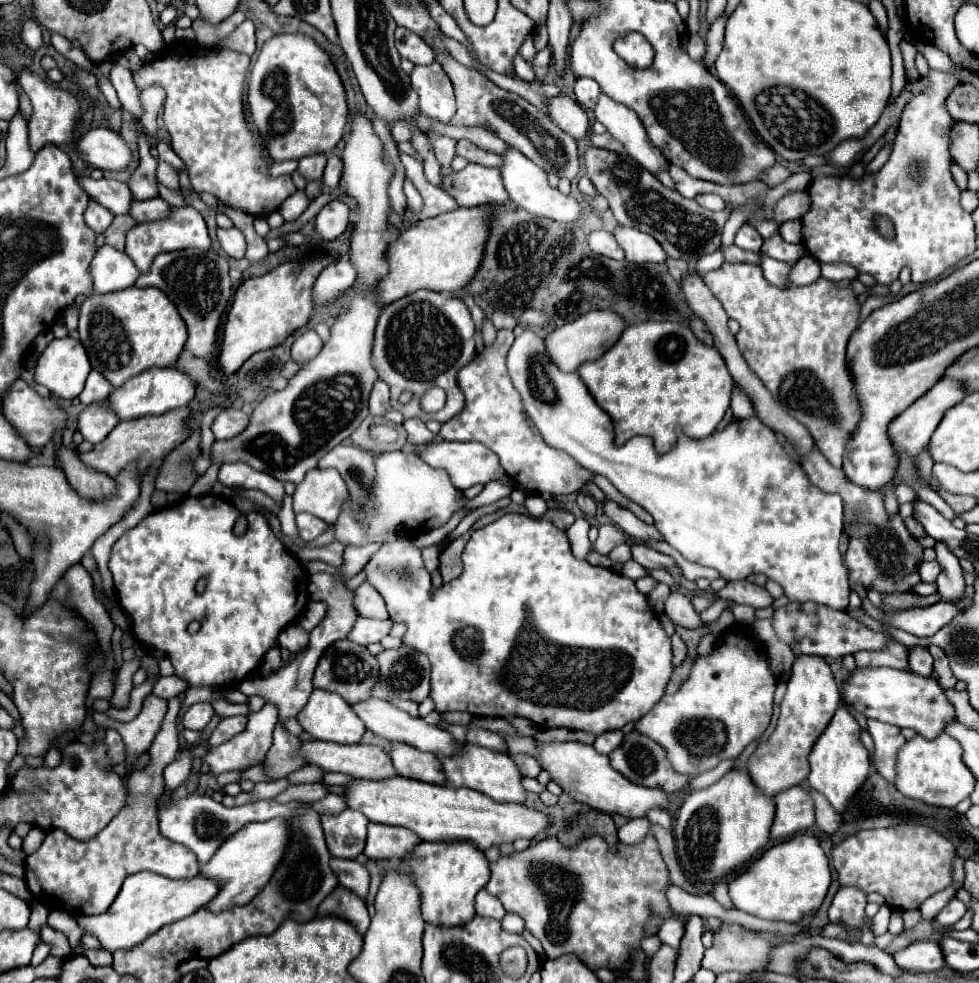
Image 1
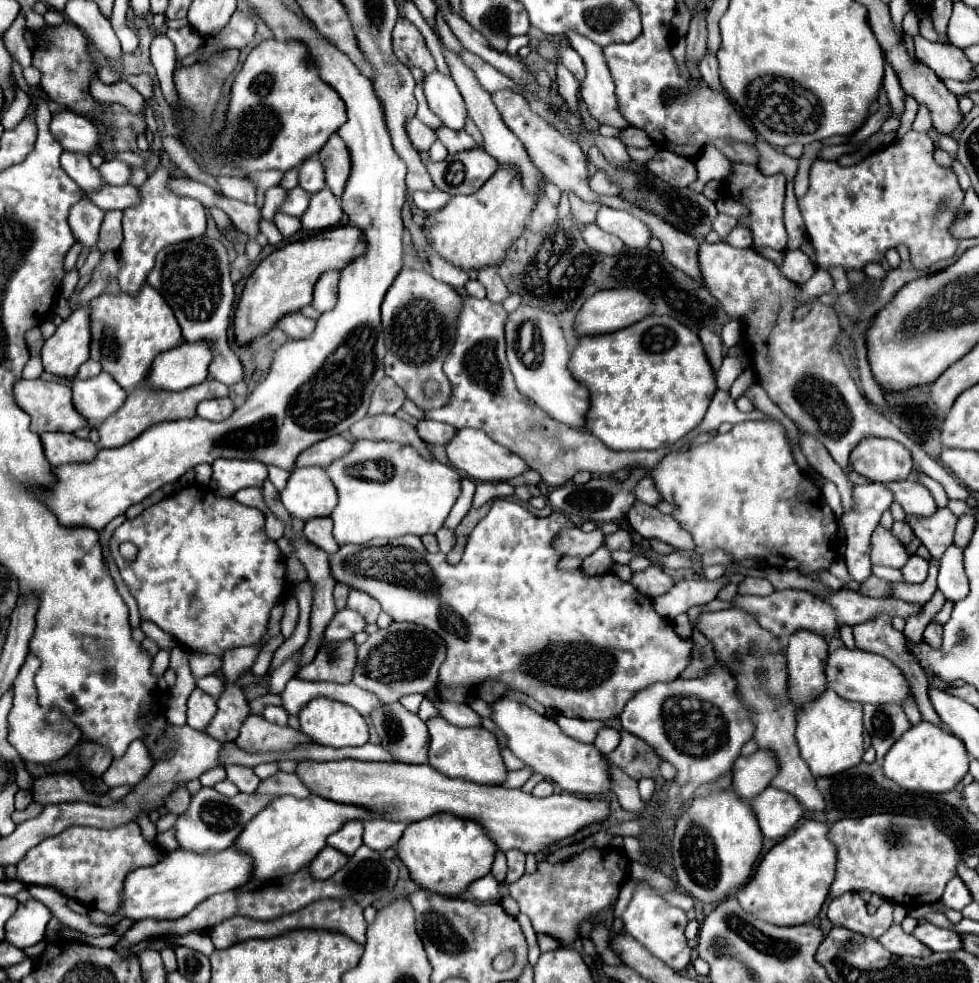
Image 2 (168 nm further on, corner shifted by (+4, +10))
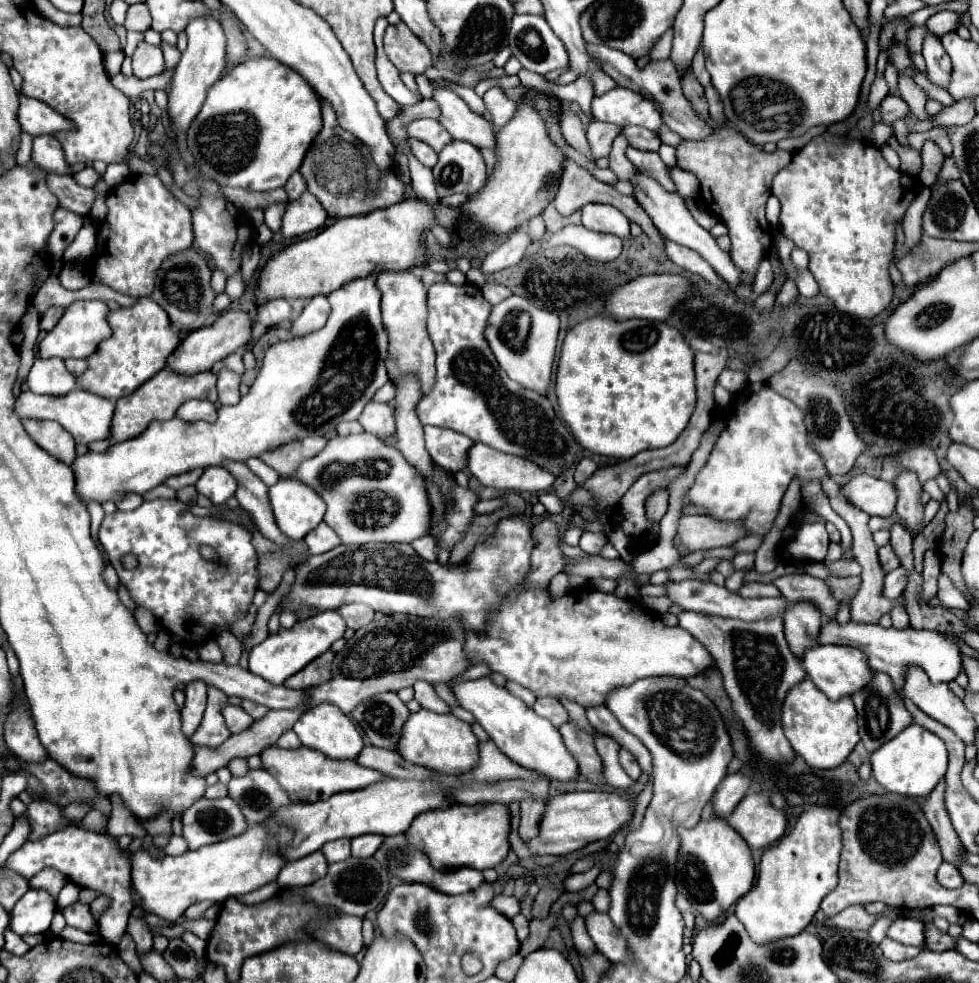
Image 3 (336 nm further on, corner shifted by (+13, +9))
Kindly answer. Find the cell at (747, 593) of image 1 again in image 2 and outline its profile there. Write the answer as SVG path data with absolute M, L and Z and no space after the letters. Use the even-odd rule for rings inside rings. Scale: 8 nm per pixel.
M747 576L741 584L739 584L739 594L753 594L753 596L769 596L773 592L773 584L765 578L757 578L757 576Z

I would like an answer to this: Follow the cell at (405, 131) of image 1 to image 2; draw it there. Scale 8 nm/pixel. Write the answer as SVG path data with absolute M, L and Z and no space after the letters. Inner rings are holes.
M411 118L411 120L407 122L407 134L409 134L413 146L419 148L419 150L425 150L425 152L427 152L427 150L431 148L431 144L437 140L437 134L433 132L433 128L421 124L421 120L417 120L417 118Z

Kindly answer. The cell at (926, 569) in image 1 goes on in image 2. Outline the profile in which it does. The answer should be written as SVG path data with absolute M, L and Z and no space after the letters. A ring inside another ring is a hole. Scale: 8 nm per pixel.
M917 554L911 556L911 558L907 560L907 564L901 568L903 580L905 580L907 584L925 582L925 578L927 578L927 566L929 566L929 562L923 560L921 556L917 556Z

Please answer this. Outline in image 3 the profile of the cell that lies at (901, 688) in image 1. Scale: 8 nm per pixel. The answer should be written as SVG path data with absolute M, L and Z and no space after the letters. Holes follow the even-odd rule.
M818 645L804 653L802 665L806 675L812 679L812 683L832 701L838 701L842 697L862 691L874 677L872 669L868 667L868 657L864 657L860 649L852 649L844 645Z

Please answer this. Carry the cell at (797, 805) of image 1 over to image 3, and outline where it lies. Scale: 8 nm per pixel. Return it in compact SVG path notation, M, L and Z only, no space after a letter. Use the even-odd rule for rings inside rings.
M766 793L746 795L728 823L746 839L752 849L762 849L778 841L786 831L786 815L770 803Z

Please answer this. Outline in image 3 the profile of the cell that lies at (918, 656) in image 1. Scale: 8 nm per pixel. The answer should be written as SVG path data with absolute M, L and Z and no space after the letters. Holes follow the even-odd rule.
M894 607L890 611L890 617L892 617L892 623L896 629L908 629L910 627L910 621L908 621L908 613L904 607Z

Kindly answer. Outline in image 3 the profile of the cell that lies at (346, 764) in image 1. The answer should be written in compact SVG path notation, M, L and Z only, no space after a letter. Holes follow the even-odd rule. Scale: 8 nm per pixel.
M226 705L224 707L224 719L226 719L226 725L232 733L242 733L244 729L252 727L254 725L254 719L242 709L242 707L234 707L234 705Z

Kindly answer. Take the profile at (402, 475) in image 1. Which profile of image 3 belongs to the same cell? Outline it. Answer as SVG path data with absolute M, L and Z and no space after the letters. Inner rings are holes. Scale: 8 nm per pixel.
M360 433L348 437L334 435L324 447L324 451L320 451L316 457L300 465L294 477L310 485L324 499L324 503L328 505L324 521L330 529L334 529L334 533L340 537L344 545L396 543L396 541L410 543L418 537L428 535L430 531L432 507L424 487L424 477L404 459L404 455L396 447L386 445L372 433Z

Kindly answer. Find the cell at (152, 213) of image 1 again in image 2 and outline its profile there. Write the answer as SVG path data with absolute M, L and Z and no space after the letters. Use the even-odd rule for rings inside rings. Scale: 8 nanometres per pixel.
M101 186L95 192L83 194L87 200L97 204L101 210L125 210L129 206L139 204L139 192L135 186Z

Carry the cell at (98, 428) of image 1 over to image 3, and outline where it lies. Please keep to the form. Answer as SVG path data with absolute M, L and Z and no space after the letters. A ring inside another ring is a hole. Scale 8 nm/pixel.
M36 357L26 383L32 393L40 393L40 395L66 395L78 389L76 377L68 373L68 369L64 367L64 361L60 359L44 361Z

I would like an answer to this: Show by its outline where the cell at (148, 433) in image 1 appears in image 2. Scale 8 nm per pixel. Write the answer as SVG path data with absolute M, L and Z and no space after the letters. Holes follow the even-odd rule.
M205 380L205 384L197 384L197 388L185 388L185 392L149 392L149 388L137 386L133 392L129 392L125 404L99 426L99 436L101 436L99 444L101 448L119 448L157 422L193 418L195 408L201 400L219 396L229 396L229 388L217 380Z

